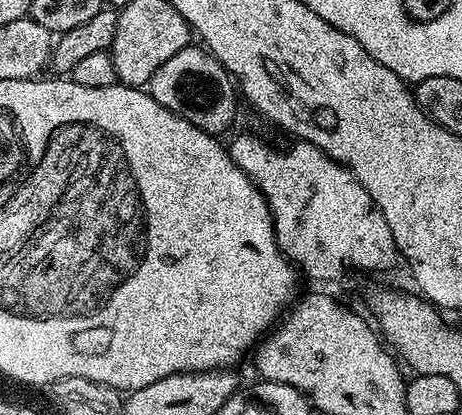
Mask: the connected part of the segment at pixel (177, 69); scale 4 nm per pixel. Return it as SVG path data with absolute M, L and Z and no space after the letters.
M188 45L185 49L181 49L181 53L173 53L173 57L169 57L169 61L165 61L165 65L161 65L161 69L157 69L157 73L153 73L149 93L158 103L165 105L165 109L177 113L177 117L197 125L197 129L207 131L216 137L222 136L222 131L229 130L231 122L235 119L236 84L233 82L231 74L215 60L215 56L199 45Z

